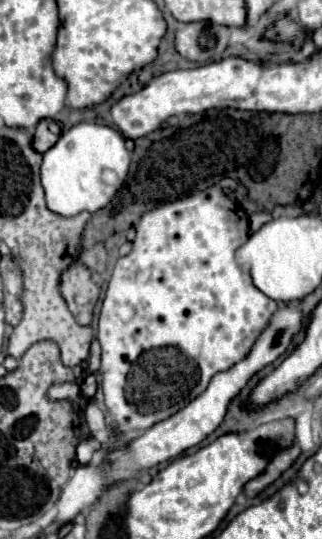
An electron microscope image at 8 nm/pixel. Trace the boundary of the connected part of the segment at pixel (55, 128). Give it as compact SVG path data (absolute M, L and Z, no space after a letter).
M43 119L37 125L35 139L33 139L33 149L39 151L39 153L45 153L47 149L51 149L57 143L59 137L61 137L61 125L53 119Z

